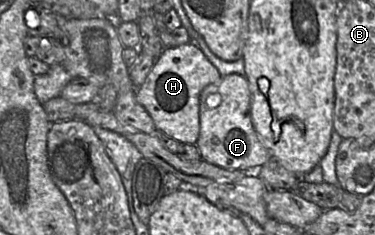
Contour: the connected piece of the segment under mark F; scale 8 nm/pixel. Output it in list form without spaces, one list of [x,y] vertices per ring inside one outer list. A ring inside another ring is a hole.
[[[228,74],[202,90],[199,121],[200,129],[196,145],[201,158],[211,164],[226,169],[246,170],[250,167],[261,166],[273,157],[254,129],[251,118],[251,92],[244,75]],[[212,93],[218,93],[223,98],[216,108],[207,107],[206,98]]]

